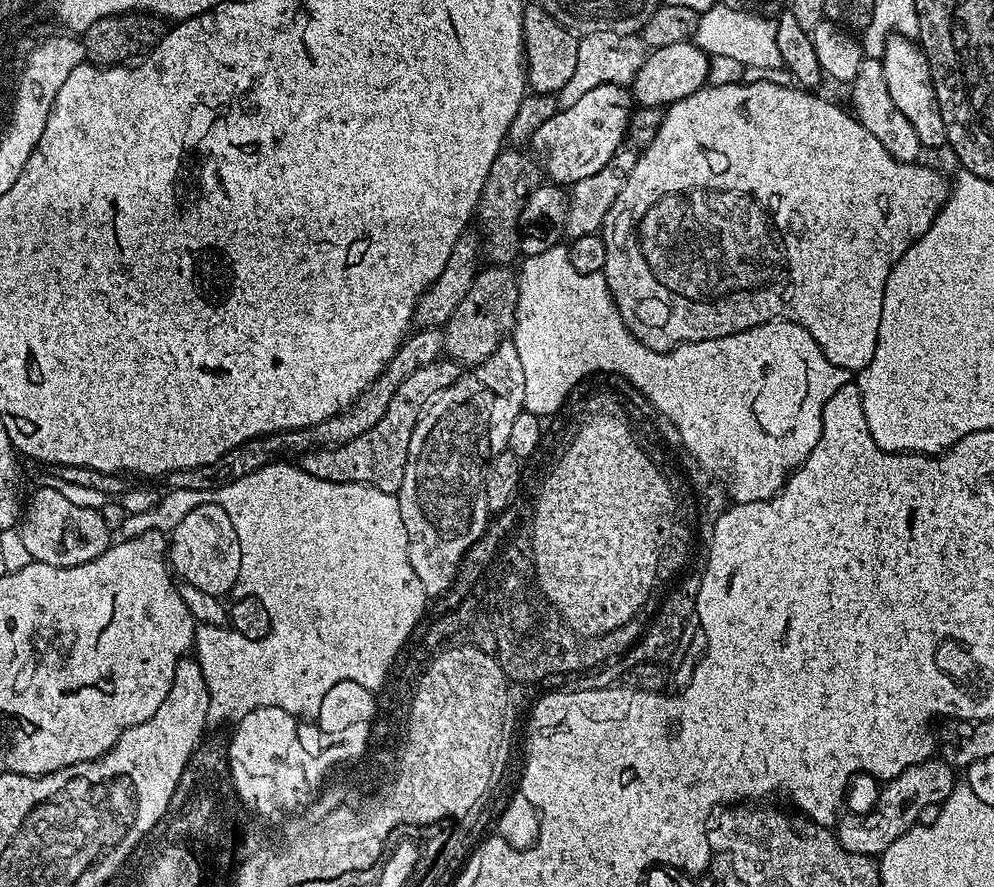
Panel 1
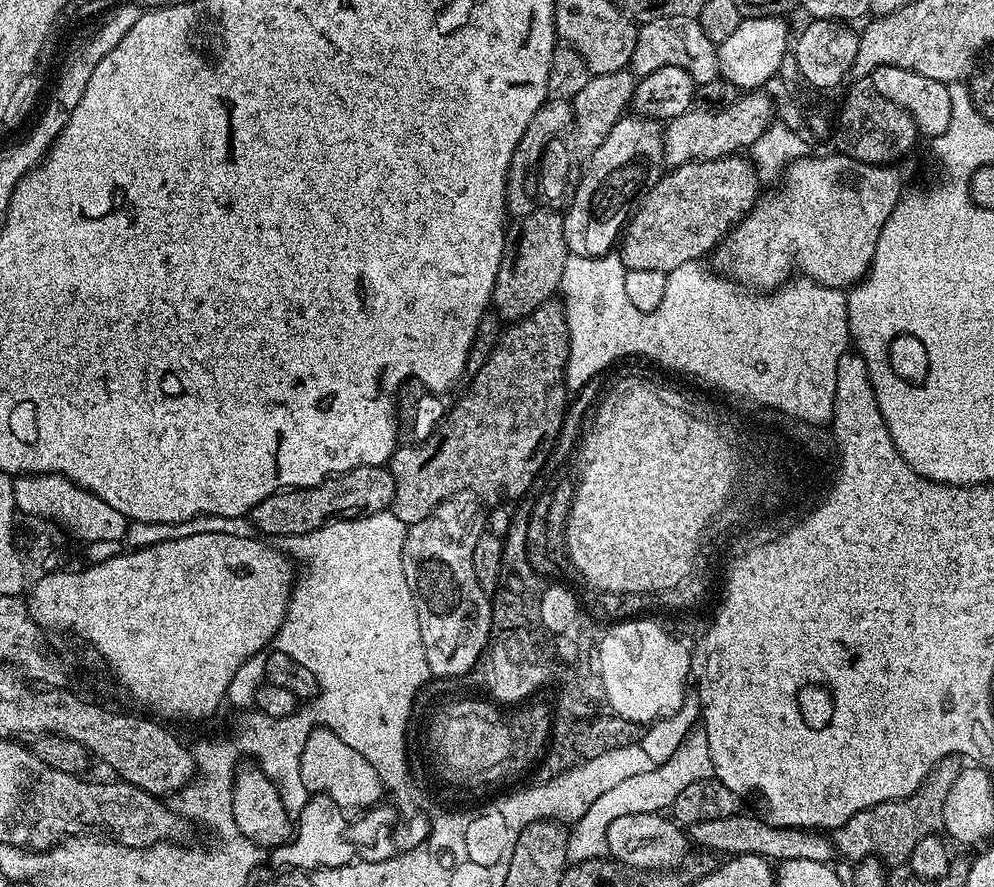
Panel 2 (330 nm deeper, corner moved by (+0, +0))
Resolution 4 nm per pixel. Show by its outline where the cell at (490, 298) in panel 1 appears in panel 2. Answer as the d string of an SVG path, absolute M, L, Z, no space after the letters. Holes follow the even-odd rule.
M537 207L530 214L515 221L516 229L506 236L506 251L502 266L498 266L498 278L494 282L491 307L501 321L523 320L547 300L557 295L562 270L566 270L569 258L564 233L564 217L558 211Z

